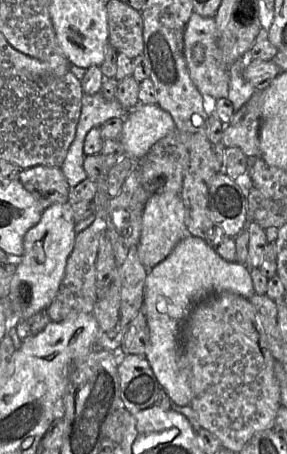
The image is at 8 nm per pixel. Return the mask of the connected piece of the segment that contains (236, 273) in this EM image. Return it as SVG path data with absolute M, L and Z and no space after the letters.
M186 235L165 259L148 269L141 311L149 331L149 343L144 357L161 388L179 406L189 405L191 401L189 377L183 365L181 348L183 327L195 304L210 295L225 291L246 299L253 296L255 291L250 269L245 264L224 260L199 237Z

